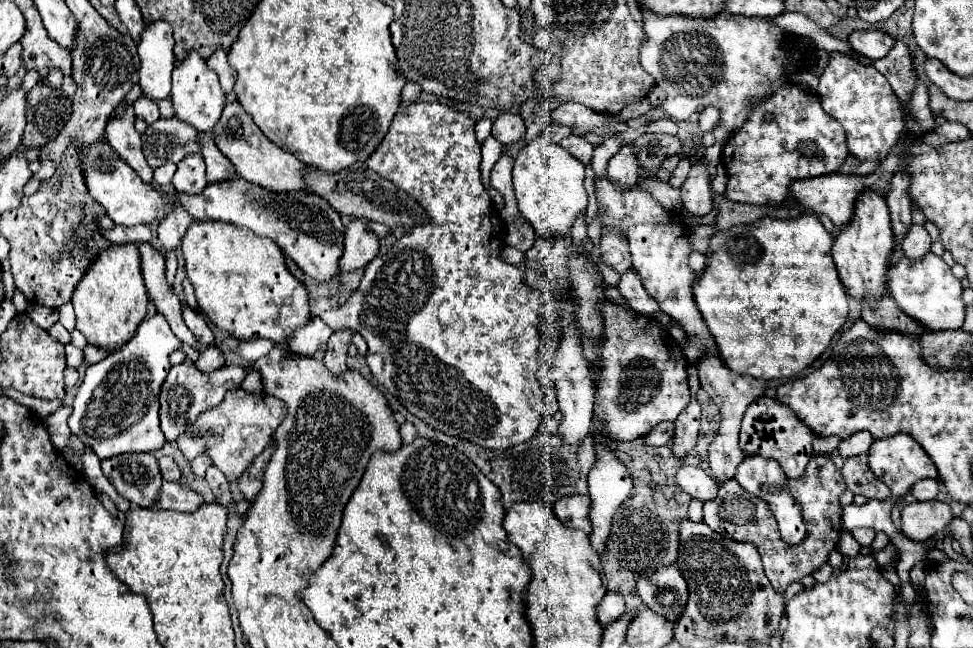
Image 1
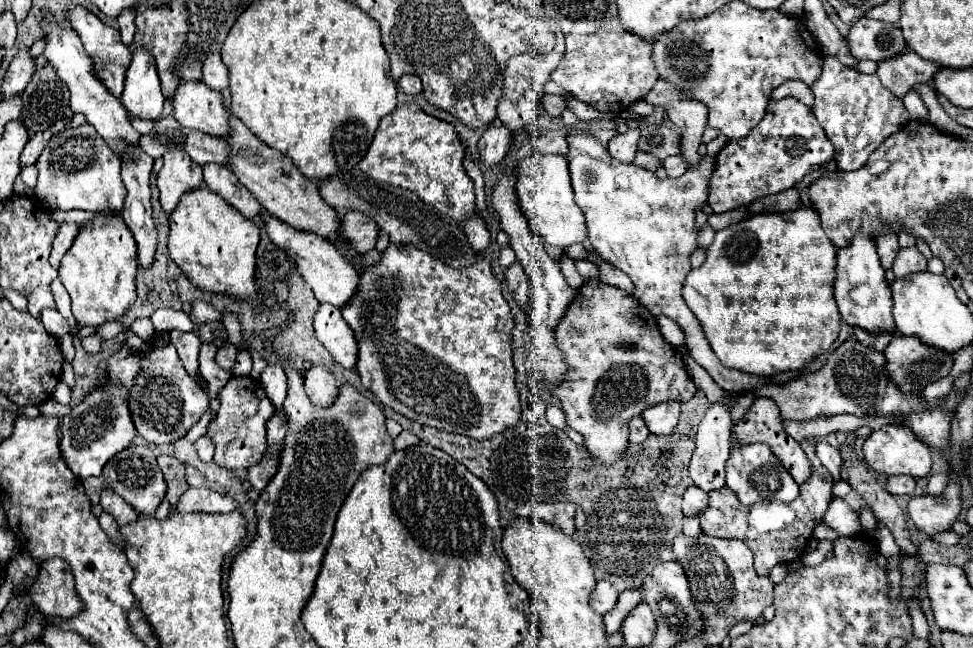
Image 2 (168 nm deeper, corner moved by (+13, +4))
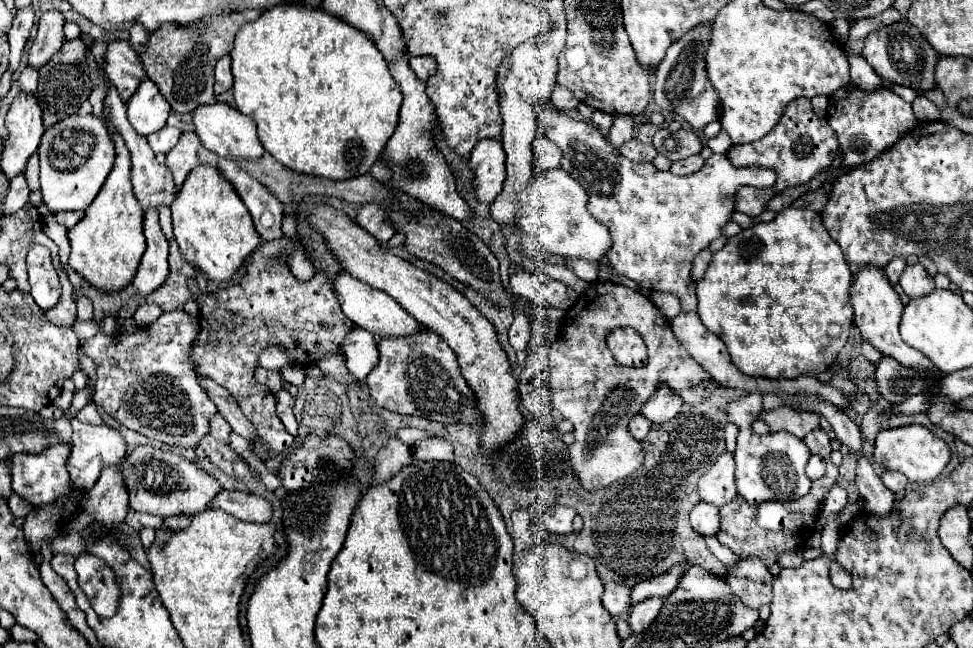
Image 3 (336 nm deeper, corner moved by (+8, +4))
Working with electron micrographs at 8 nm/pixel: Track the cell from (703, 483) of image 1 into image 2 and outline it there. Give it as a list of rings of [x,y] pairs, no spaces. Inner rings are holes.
[[[688,487],[684,493],[684,499],[682,499],[684,517],[696,517],[706,507],[708,507],[708,495],[698,487]]]

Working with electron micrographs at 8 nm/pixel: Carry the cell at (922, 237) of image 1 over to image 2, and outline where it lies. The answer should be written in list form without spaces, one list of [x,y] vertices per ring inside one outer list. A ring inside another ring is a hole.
[[[916,247],[900,249],[896,259],[894,259],[892,271],[894,271],[896,279],[904,279],[904,277],[908,277],[912,273],[926,271],[926,259],[924,259],[924,255]]]

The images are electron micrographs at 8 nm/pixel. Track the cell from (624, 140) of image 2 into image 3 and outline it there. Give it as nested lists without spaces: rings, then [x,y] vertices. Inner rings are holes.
[[[615,115],[613,127],[609,131],[609,143],[619,149],[623,143],[633,139],[633,119],[627,115]]]

